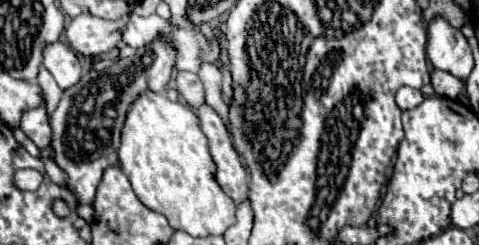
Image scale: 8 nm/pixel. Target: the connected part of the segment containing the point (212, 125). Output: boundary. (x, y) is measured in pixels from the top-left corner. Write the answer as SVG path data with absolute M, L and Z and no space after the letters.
M203 103L197 109L201 129L209 139L209 149L211 157L217 165L215 179L219 187L235 201L241 203L241 199L247 197L247 173L239 161L237 151L233 149L233 143L229 139L229 131L225 129L221 117L213 107Z

